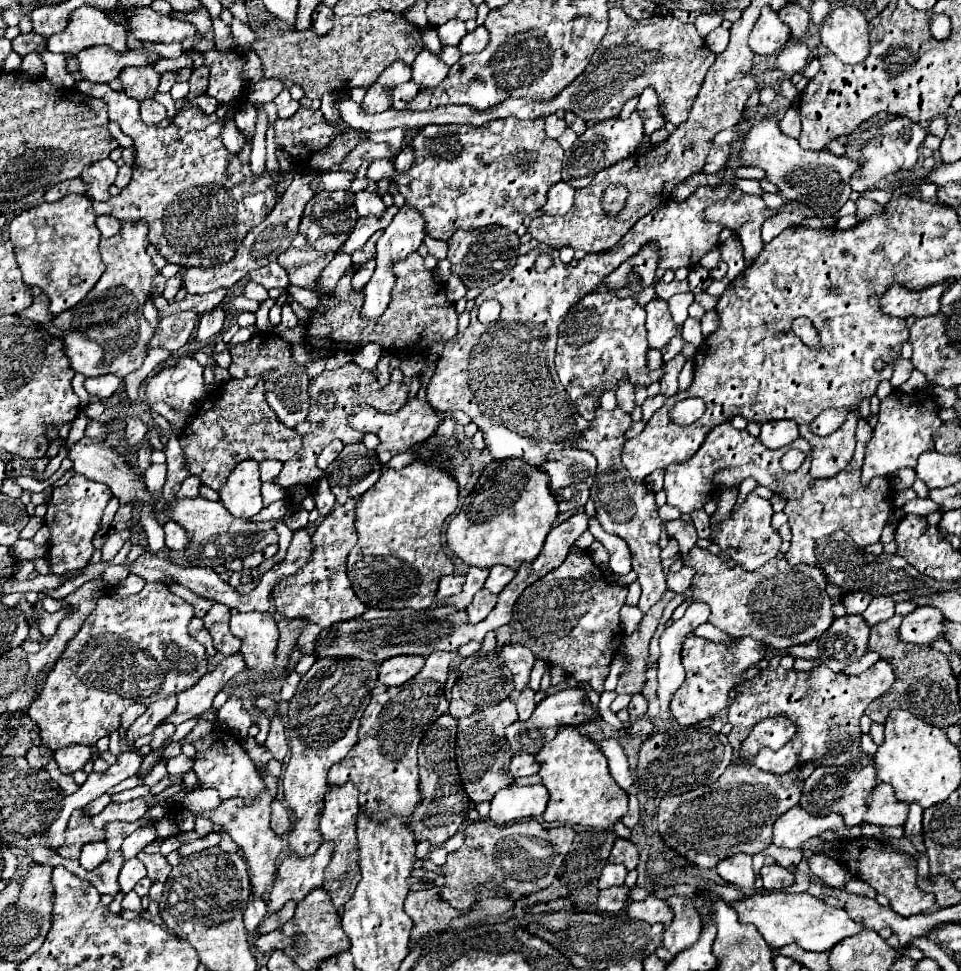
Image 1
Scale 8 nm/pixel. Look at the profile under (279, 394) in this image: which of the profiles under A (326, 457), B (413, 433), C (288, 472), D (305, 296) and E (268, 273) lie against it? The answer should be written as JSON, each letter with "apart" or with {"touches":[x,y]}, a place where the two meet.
{"A":"apart","B":"apart","C":{"touches":[308,399]},"D":"apart","E":"apart"}

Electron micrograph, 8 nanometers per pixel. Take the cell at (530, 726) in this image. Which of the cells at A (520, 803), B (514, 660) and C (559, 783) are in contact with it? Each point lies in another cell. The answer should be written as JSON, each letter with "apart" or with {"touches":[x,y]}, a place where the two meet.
{"A":"apart","B":"apart","C":{"touches":[554,736]}}

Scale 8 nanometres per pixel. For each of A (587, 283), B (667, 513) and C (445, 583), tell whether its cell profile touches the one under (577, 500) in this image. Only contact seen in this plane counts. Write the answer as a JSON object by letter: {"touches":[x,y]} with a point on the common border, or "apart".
{"A":{"touches":[578,449]},"B":"apart","C":"apart"}

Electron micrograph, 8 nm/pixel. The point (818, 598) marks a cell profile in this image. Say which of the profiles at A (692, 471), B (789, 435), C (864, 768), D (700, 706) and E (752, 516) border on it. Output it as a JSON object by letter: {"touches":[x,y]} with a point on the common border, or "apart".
{"A":{"touches":[800,563]},"B":"apart","C":"apart","D":{"touches":[753,638]},"E":{"touches":[755,569]}}

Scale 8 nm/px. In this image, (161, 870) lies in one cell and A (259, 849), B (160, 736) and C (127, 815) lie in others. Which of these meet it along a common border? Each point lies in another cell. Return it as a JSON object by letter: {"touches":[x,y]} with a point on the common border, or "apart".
{"A":"apart","B":"apart","C":"apart"}

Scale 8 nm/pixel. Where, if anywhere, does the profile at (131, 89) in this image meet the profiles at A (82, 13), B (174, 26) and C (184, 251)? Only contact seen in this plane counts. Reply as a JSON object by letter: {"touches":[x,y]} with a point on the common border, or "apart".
{"A":"apart","B":"apart","C":{"touches":[130,95]}}

